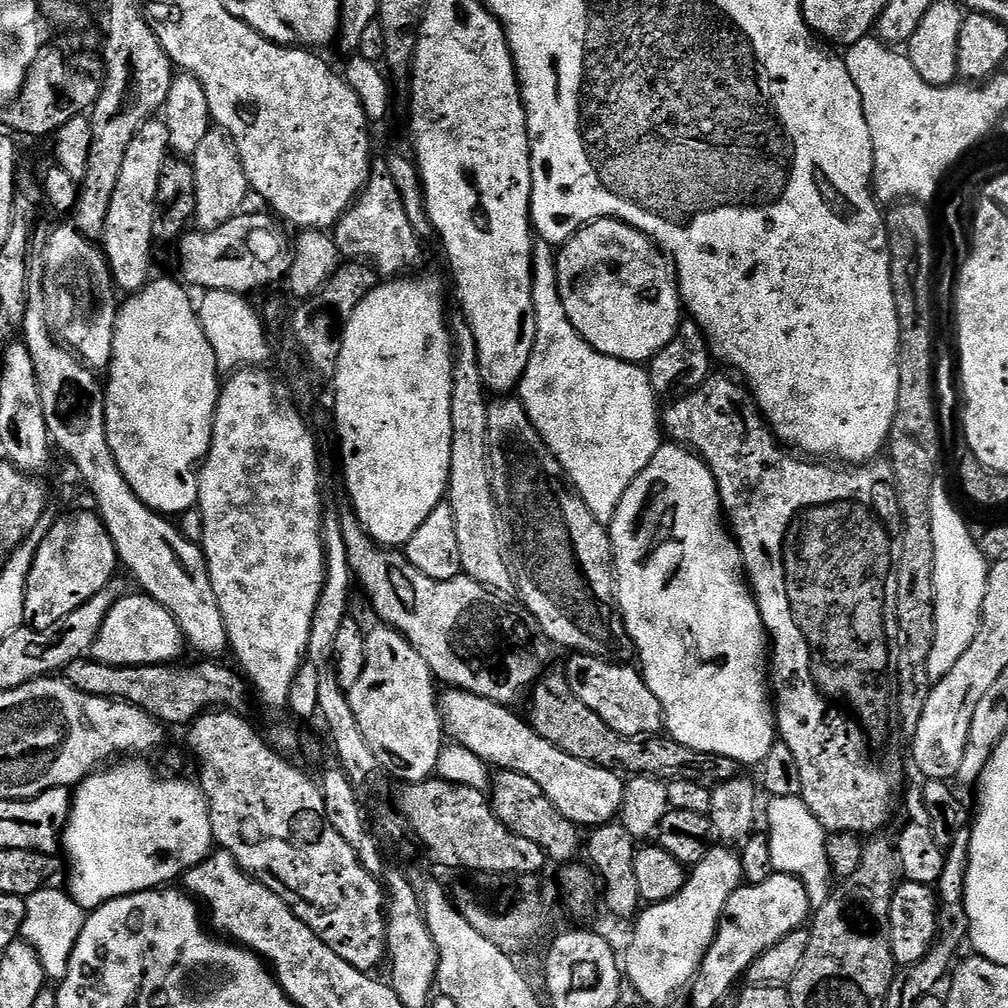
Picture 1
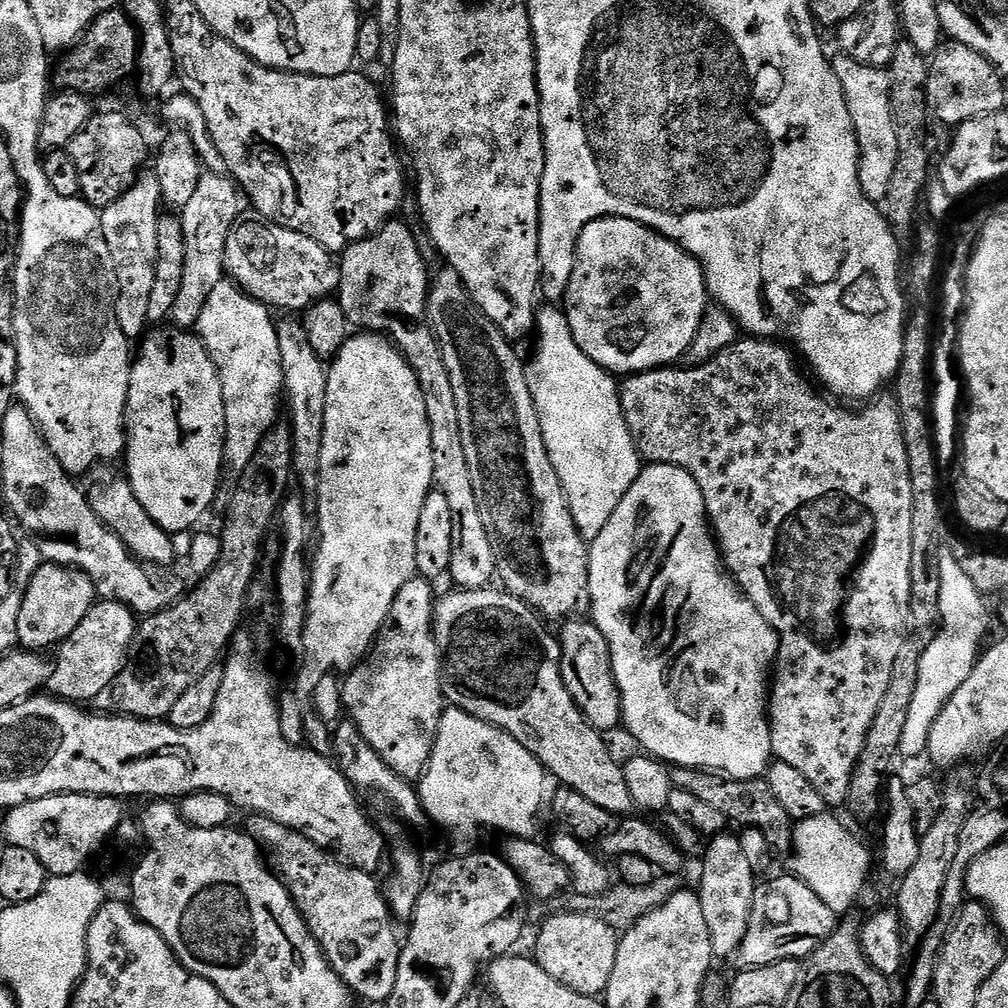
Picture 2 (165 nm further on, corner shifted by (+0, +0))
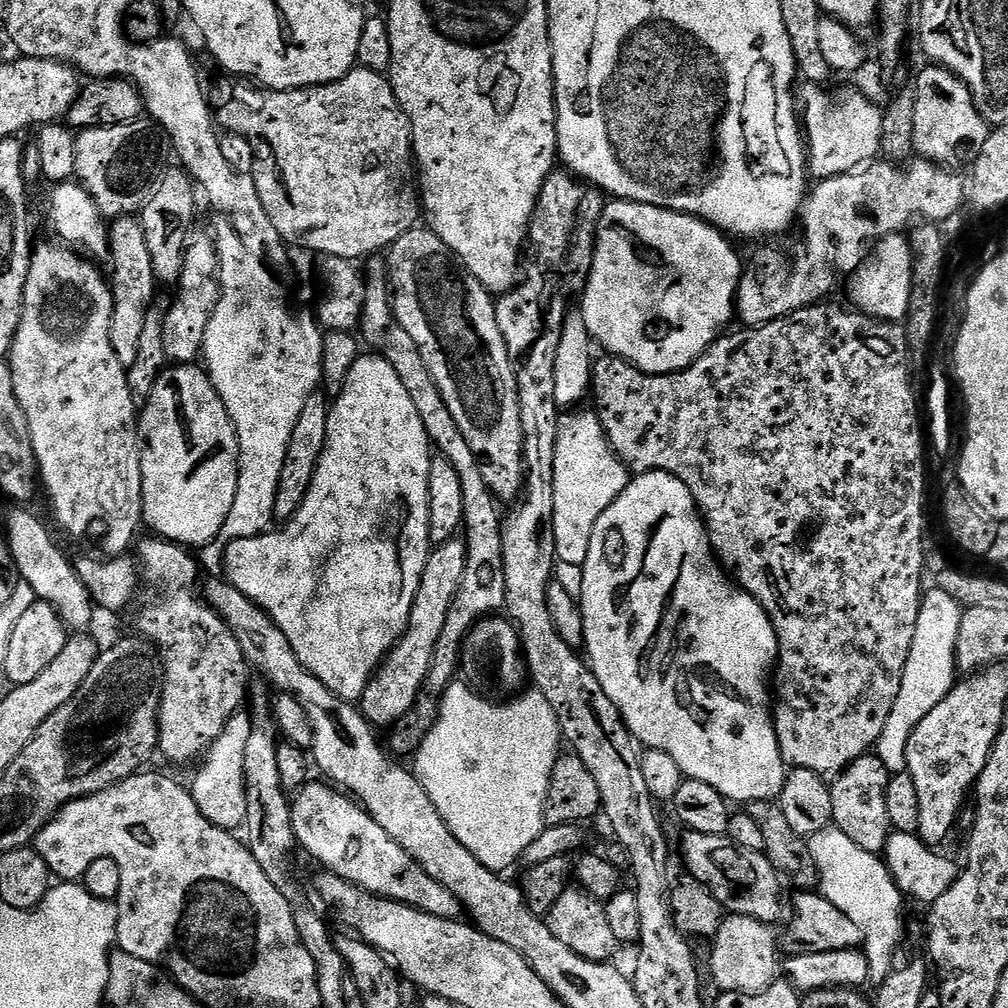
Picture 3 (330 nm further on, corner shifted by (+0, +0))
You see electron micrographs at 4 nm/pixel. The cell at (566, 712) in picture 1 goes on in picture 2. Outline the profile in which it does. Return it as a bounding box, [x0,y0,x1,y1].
[670,767,794,853]

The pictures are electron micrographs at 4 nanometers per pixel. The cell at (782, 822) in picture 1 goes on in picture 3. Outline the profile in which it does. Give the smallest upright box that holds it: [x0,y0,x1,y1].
[807,826,904,982]

